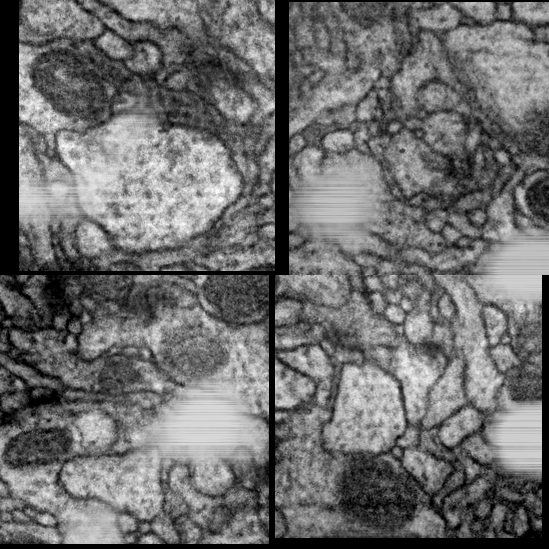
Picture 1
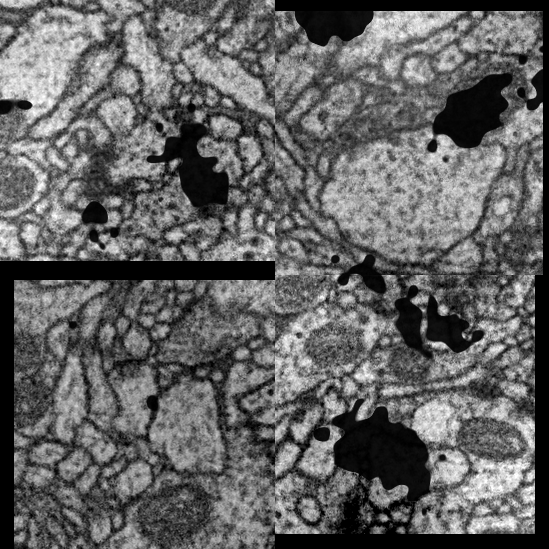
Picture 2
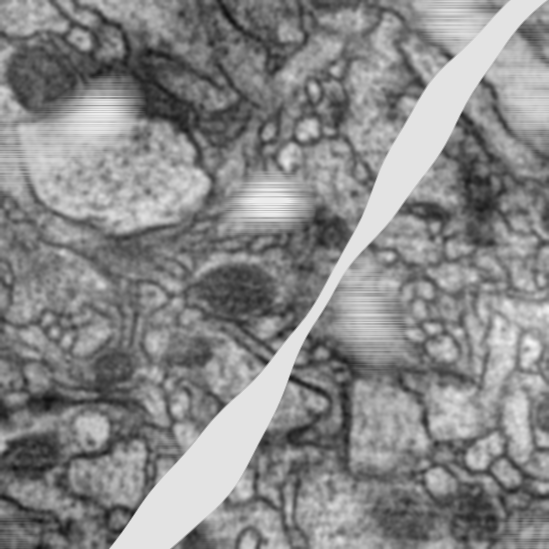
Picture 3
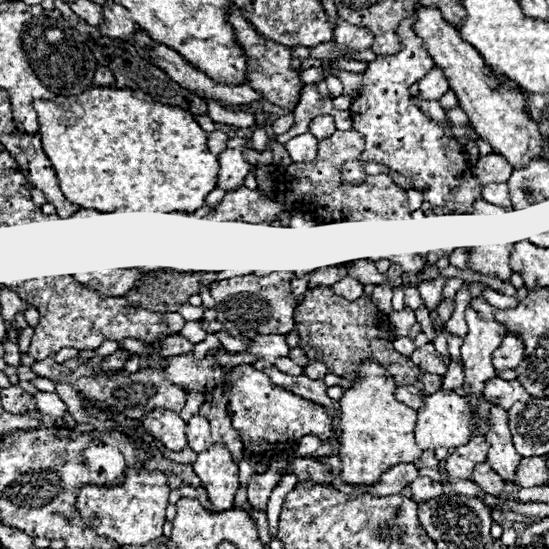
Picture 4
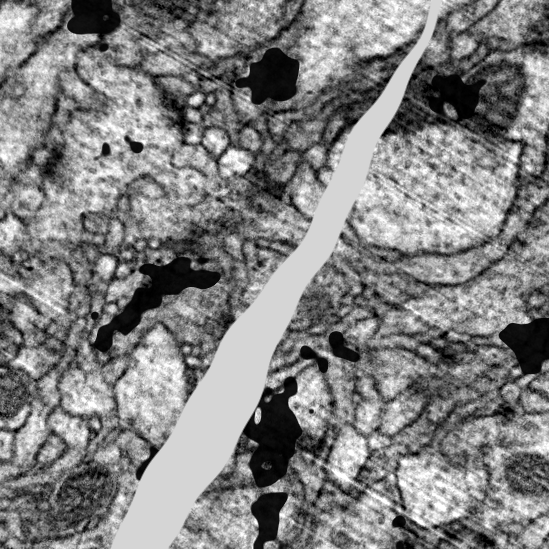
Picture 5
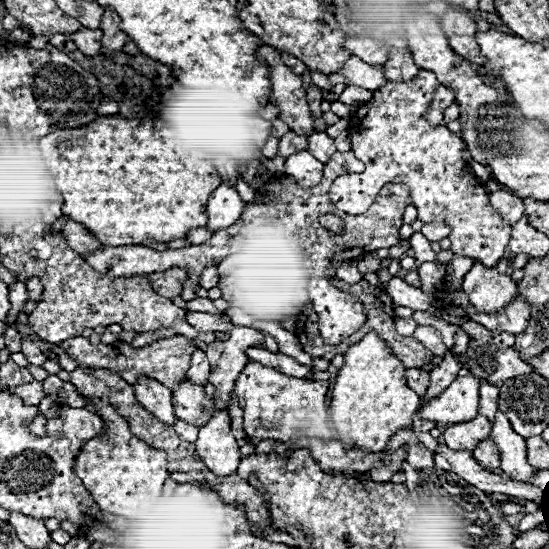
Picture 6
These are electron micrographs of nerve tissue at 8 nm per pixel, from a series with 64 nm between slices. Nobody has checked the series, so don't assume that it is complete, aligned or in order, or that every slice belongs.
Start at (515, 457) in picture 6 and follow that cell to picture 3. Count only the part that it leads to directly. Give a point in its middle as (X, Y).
(515, 423)

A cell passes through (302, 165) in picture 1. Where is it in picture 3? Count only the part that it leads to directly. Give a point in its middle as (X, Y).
(292, 154)

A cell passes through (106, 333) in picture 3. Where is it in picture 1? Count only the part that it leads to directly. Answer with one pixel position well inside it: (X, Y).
(233, 361)

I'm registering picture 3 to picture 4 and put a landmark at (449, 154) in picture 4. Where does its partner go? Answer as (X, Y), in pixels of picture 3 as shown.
(470, 186)

